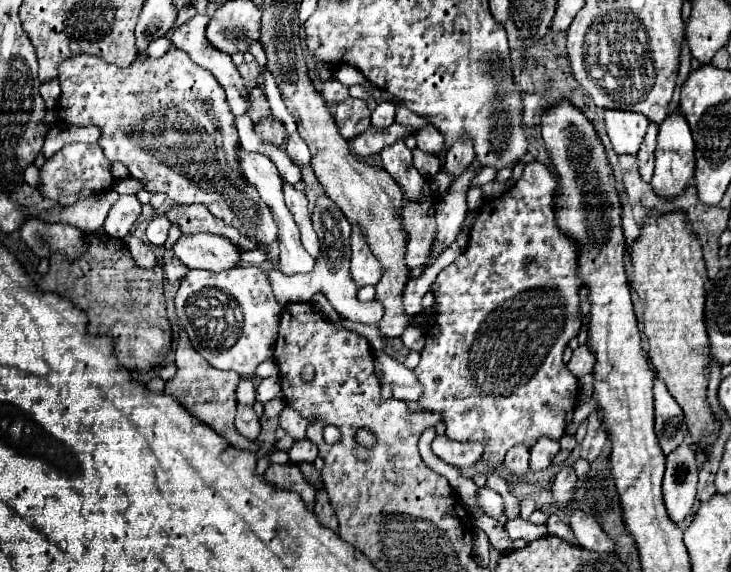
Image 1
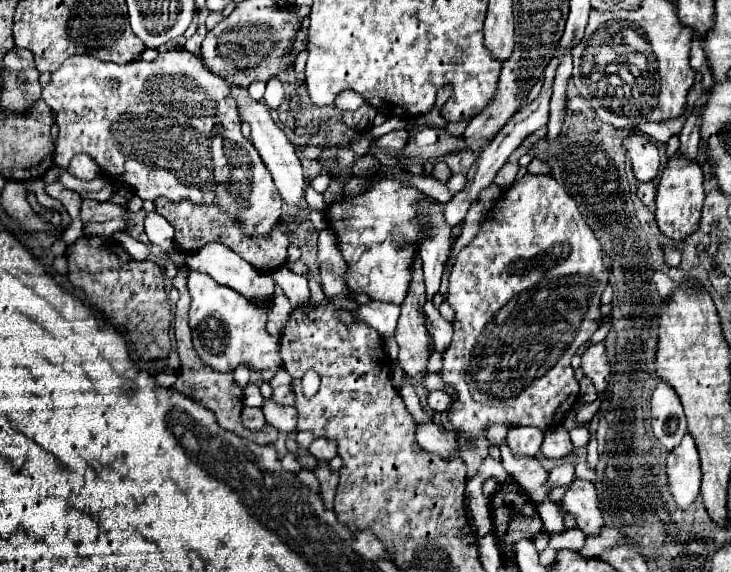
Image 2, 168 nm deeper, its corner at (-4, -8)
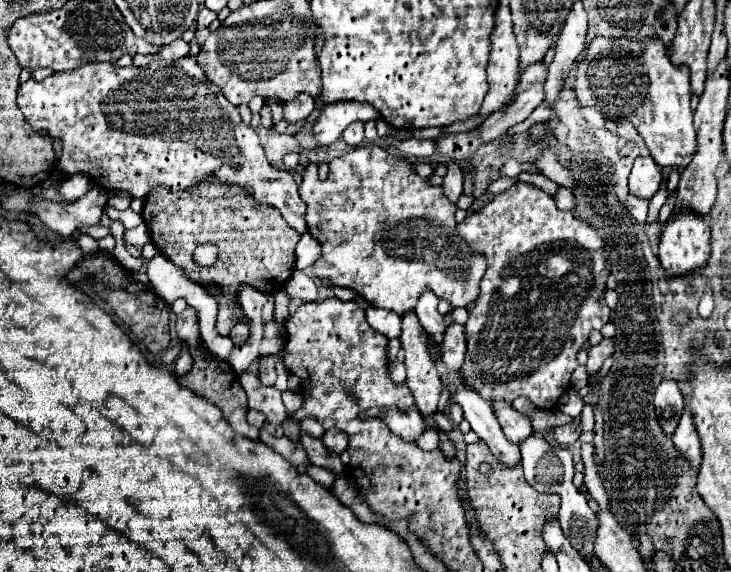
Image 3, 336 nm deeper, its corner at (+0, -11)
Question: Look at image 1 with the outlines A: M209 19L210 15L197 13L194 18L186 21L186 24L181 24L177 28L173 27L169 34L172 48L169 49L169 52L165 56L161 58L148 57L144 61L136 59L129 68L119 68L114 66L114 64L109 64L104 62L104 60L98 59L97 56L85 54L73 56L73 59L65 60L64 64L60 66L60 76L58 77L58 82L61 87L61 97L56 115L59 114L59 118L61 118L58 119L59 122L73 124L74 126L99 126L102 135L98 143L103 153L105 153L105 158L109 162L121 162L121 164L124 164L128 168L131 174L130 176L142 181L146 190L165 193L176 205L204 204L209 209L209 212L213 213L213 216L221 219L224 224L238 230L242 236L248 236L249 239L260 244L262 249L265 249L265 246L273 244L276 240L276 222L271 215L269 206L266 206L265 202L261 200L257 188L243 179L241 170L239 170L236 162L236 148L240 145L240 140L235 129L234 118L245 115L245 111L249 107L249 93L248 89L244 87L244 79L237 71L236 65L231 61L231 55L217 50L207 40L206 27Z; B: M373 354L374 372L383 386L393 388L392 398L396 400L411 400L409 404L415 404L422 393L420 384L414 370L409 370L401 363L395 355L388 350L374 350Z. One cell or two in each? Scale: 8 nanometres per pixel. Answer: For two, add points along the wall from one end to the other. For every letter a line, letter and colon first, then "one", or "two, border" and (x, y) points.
A: two, border (172, 47), (184, 51), (194, 63), (215, 78), (224, 90), (229, 110), (236, 116)
B: one

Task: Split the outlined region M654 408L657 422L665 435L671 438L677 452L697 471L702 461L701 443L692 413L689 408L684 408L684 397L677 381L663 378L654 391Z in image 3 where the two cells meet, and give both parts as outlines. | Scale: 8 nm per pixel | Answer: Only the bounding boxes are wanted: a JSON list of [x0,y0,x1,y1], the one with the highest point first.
[[654,378,684,438],[671,408,702,471]]

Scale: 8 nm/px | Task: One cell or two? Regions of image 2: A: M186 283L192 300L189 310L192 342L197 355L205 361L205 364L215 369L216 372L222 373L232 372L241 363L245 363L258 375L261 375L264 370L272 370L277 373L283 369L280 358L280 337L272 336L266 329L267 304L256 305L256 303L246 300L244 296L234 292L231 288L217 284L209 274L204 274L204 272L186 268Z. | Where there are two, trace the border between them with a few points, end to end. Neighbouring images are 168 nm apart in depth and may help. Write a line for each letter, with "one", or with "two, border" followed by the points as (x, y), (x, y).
A: one

